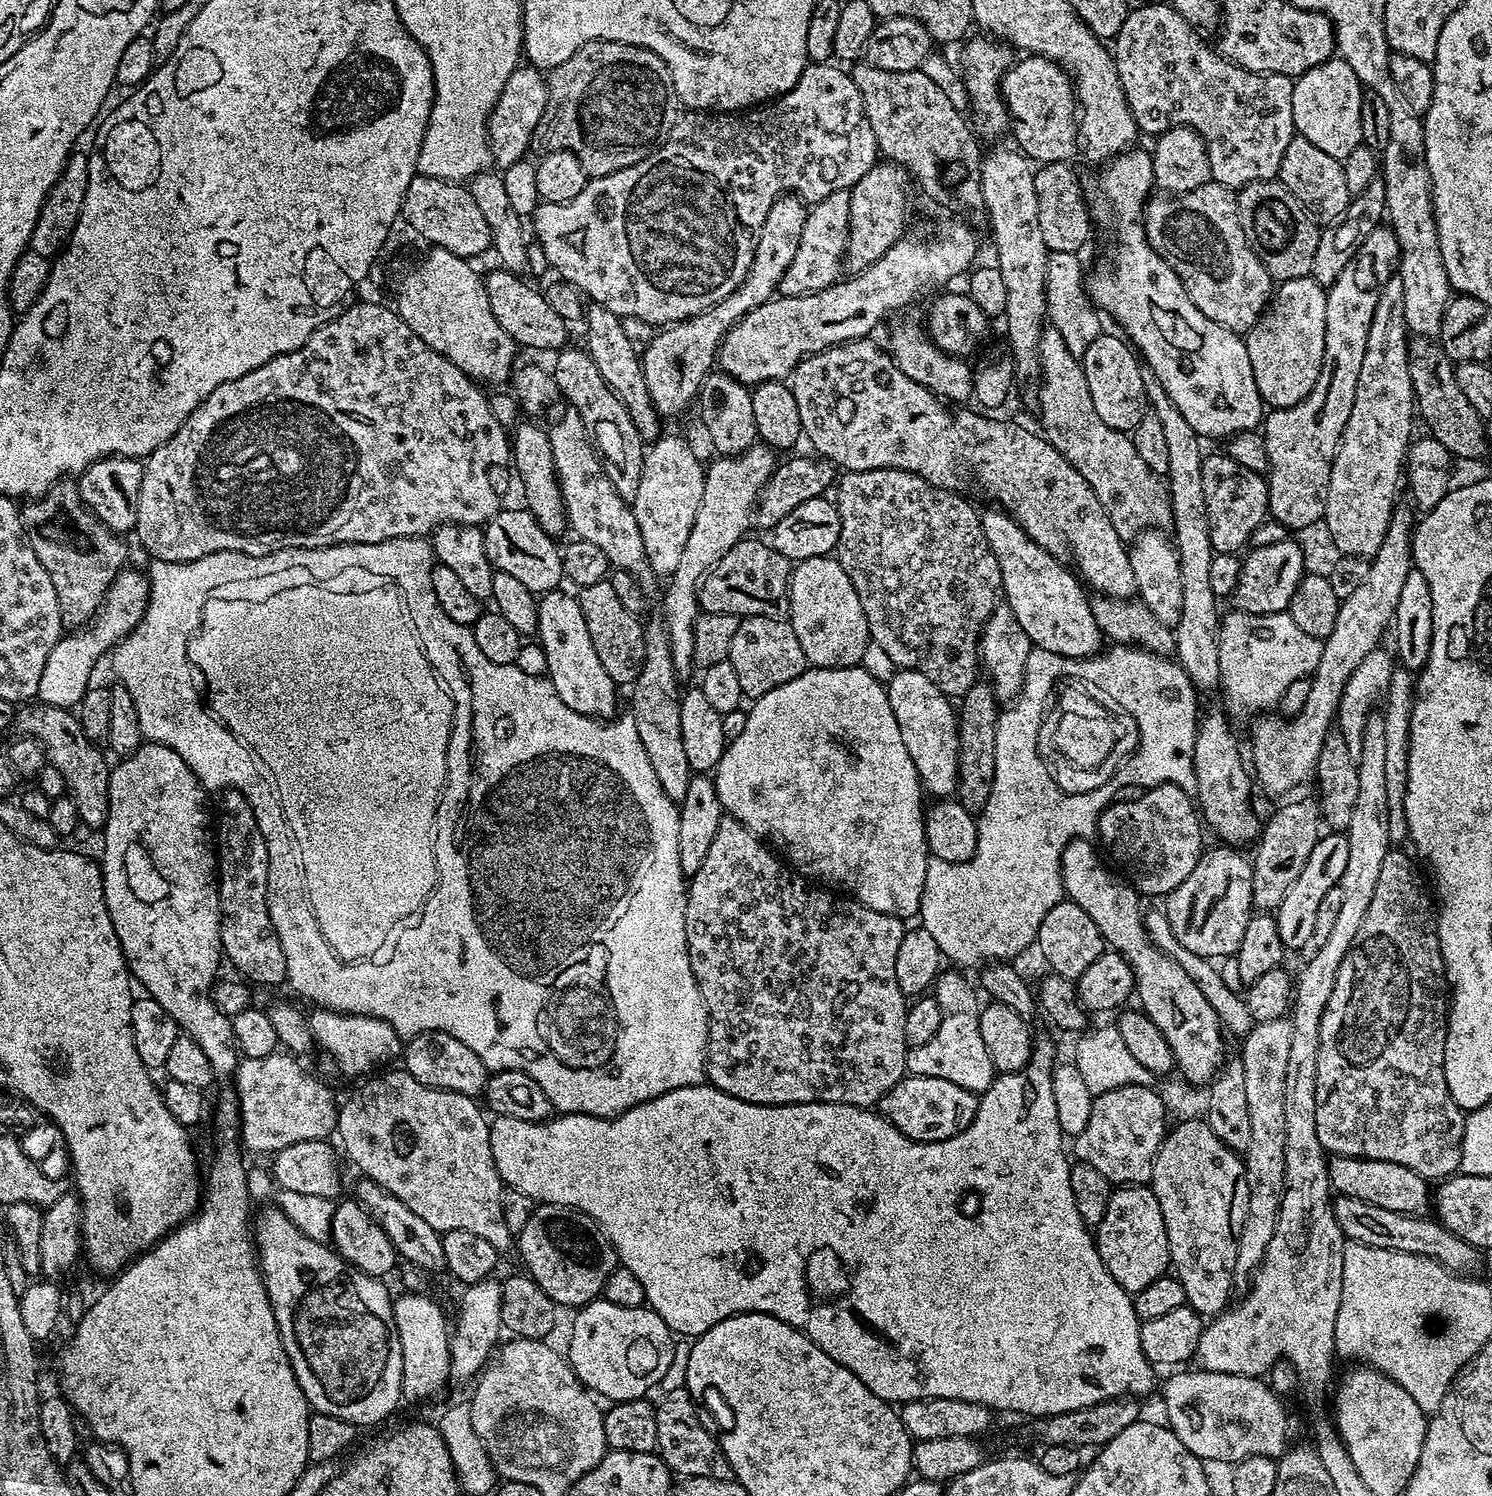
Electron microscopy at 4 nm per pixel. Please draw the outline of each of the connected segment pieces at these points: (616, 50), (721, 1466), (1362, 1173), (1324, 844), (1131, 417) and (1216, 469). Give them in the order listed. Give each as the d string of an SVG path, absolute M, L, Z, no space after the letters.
M591 40L582 45L578 50L574 50L574 54L570 54L570 58L566 58L566 62L554 66L547 73L546 79L548 81L546 110L542 110L542 118L532 135L537 149L540 147L540 150L544 152L569 152L574 154L574 158L578 158L578 162L582 162L582 170L586 175L589 178L595 178L605 176L606 174L614 174L626 166L634 166L647 158L657 147L658 141L656 139L660 136L660 127L663 126L664 115L668 112L668 99L671 101L674 96L670 70L666 66L666 62L662 62L662 58L658 58L658 54L633 44L623 44L617 40Z
M687 1387L672 1388L660 1404L655 1405L656 1421L658 1422L658 1442L656 1452L669 1472L680 1478L714 1478L715 1480L733 1479L732 1467L726 1454L720 1448L720 1440L712 1437L712 1432L700 1421L696 1413L693 1393Z
M1333 1155L1328 1162L1328 1177L1335 1193L1349 1196L1351 1200L1361 1200L1367 1204L1382 1206L1382 1210L1394 1210L1402 1214L1418 1216L1427 1213L1430 1208L1429 1181L1398 1162Z
M1344 834L1321 835L1314 850L1310 850L1310 858L1306 862L1302 874L1294 881L1294 886L1290 886L1290 890L1286 890L1286 898L1277 906L1274 913L1278 926L1278 938L1282 938L1285 949L1302 948L1304 950L1308 948L1318 905L1331 888L1339 885L1342 870L1346 870L1346 857L1349 855L1348 838Z
M1101 333L1080 359L1096 413L1112 429L1131 432L1148 410L1142 385L1141 363L1129 343L1119 335Z
M1208 454L1202 462L1202 494L1206 494L1213 549L1217 553L1239 553L1239 548L1249 543L1255 528L1268 516L1267 479L1261 473L1242 466L1232 456Z

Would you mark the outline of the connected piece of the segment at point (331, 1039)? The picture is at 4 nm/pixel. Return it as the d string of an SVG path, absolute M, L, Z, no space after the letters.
M316 1010L313 1016L307 1017L306 1023L312 1031L312 1039L346 1072L371 1073L375 1064L383 1060L392 1060L401 1055L402 1038L386 1022L373 1016L349 1016L347 1012L333 1012L331 1010Z

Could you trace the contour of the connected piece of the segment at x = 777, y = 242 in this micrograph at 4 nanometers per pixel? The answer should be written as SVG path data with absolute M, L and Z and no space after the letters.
M783 194L776 198L765 221L762 222L760 231L756 233L756 247L752 249L752 261L744 281L731 292L722 302L710 306L706 311L691 316L688 320L679 320L677 324L661 327L653 335L652 339L642 348L642 365L644 377L646 378L646 390L650 390L650 398L656 407L656 413L661 418L676 416L688 403L697 399L700 384L709 372L713 371L714 361L717 359L720 341L724 339L725 333L729 331L750 310L762 306L768 300L777 295L780 280L784 276L790 262L794 260L794 254L798 254L798 246L802 242L802 226L806 226L809 205L795 194Z

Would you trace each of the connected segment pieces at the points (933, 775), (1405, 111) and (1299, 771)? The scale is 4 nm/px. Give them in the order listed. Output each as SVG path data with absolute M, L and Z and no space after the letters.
M900 670L887 681L886 691L890 710L894 710L894 718L898 722L898 730L902 730L902 742L910 754L910 758L916 767L916 774L920 778L923 791L933 792L933 797L948 798L956 790L956 725L958 723L954 704L949 697L944 695L926 674L911 670Z
M1390 108L1390 142L1386 142L1386 150L1382 154L1382 179L1386 186L1386 220L1400 247L1398 275L1402 278L1405 326L1413 337L1439 337L1443 314L1454 296L1454 289L1438 246L1436 215L1432 209L1432 183L1424 162L1424 121L1409 108Z
M1400 508L1398 514L1393 515L1390 520L1385 540L1375 556L1371 557L1368 577L1361 589L1354 590L1350 598L1340 601L1334 630L1322 641L1323 652L1314 673L1310 696L1301 712L1288 719L1264 714L1256 718L1261 720L1252 724L1250 764L1259 787L1261 784L1268 796L1288 798L1296 794L1291 792L1315 781L1318 756L1322 754L1322 744L1333 727L1346 682L1350 682L1350 676L1354 674L1354 670L1358 670L1358 662L1362 662L1362 658L1366 658L1366 654L1370 654L1383 641L1380 639L1383 638L1384 631L1387 628L1389 631L1393 623L1398 594L1402 594L1406 574L1414 571L1410 524L1408 528L1408 519L1411 518L1413 509L1409 508Z

